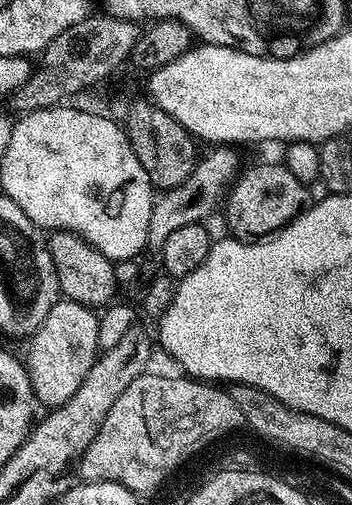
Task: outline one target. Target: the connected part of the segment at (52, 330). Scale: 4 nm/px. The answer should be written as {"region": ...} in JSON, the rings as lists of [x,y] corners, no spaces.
{"region":[[[63,298],[46,314],[42,326],[32,333],[28,348],[26,367],[32,394],[37,405],[45,404],[51,410],[65,404],[82,386],[82,378],[90,374],[90,366],[94,366],[98,355],[98,322],[99,315],[93,309],[73,300]]]}

